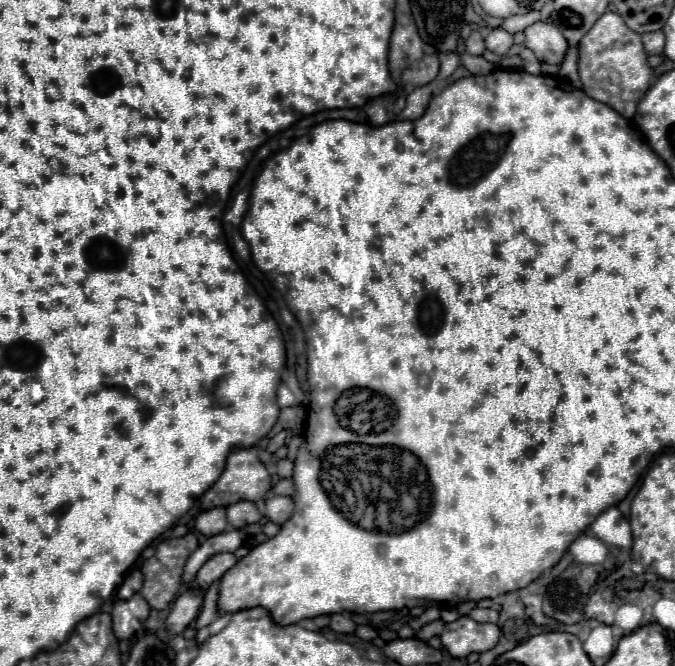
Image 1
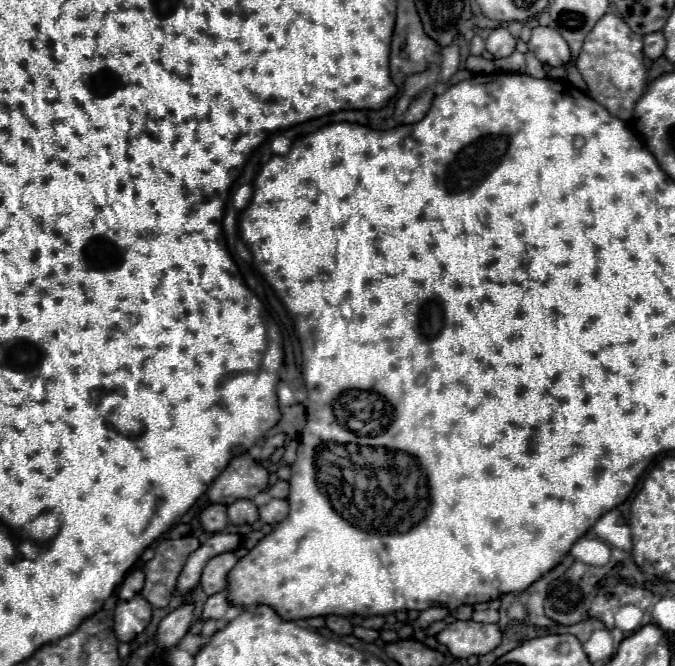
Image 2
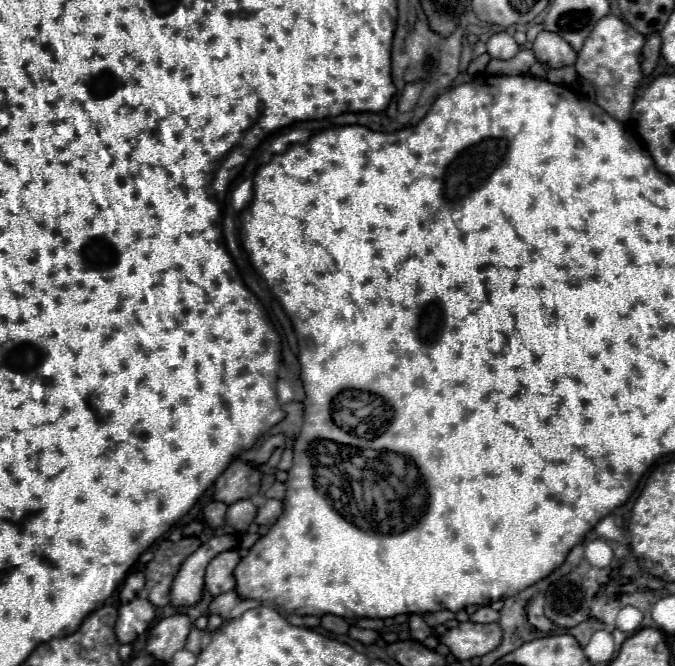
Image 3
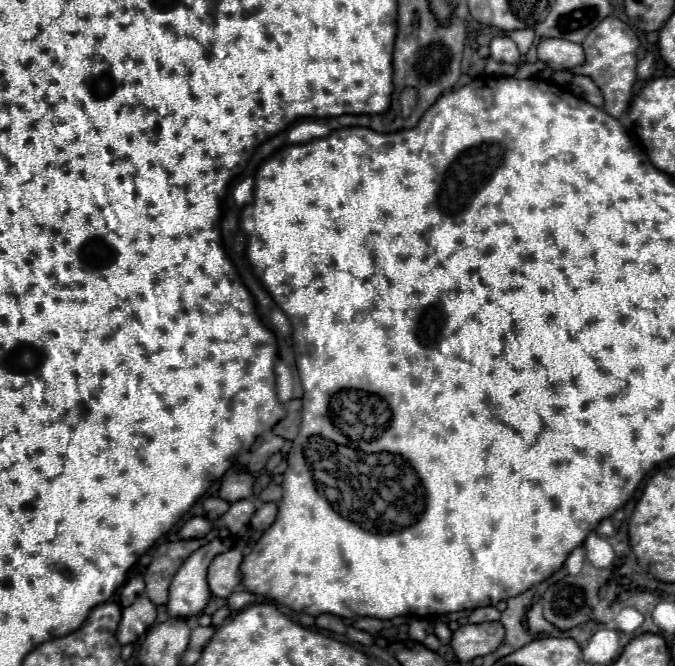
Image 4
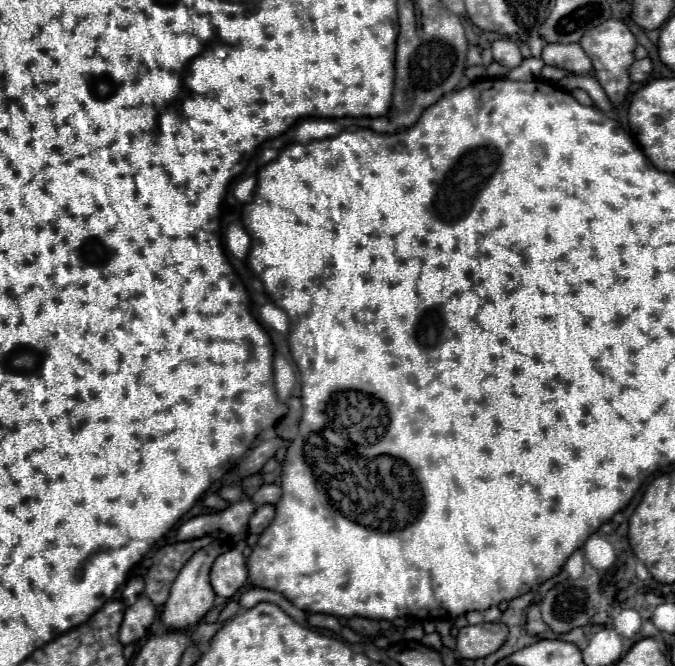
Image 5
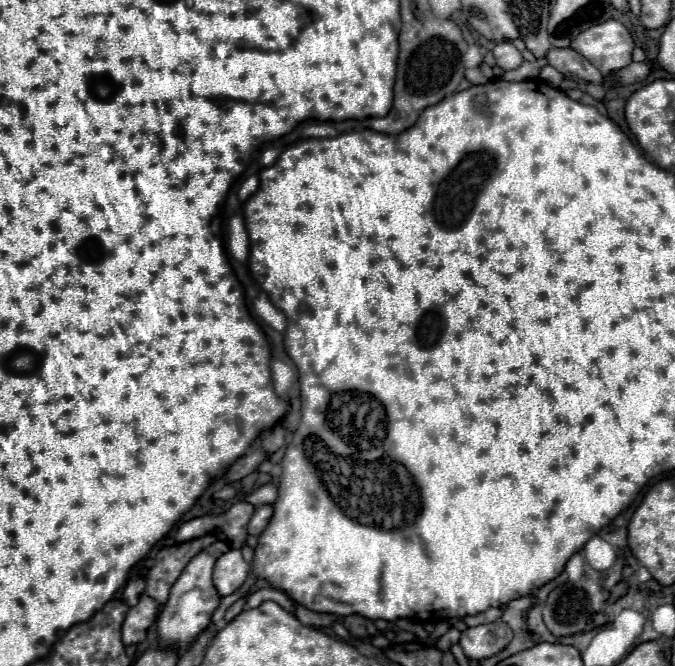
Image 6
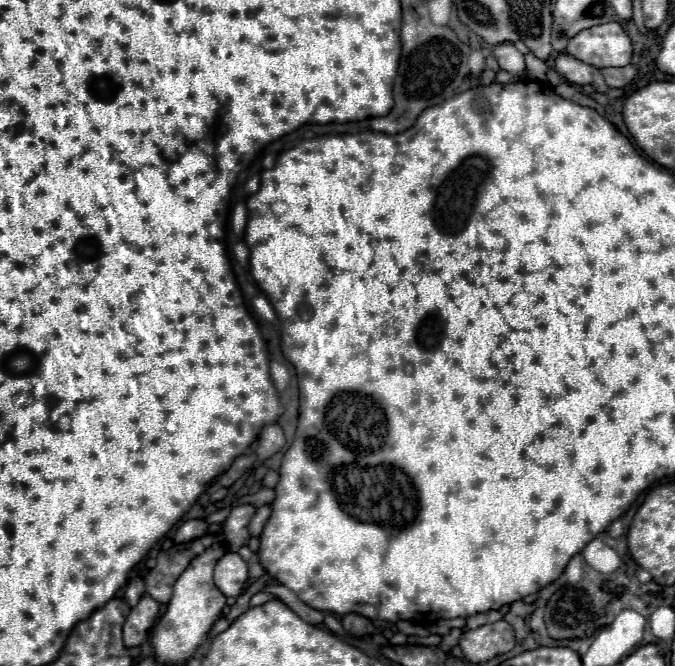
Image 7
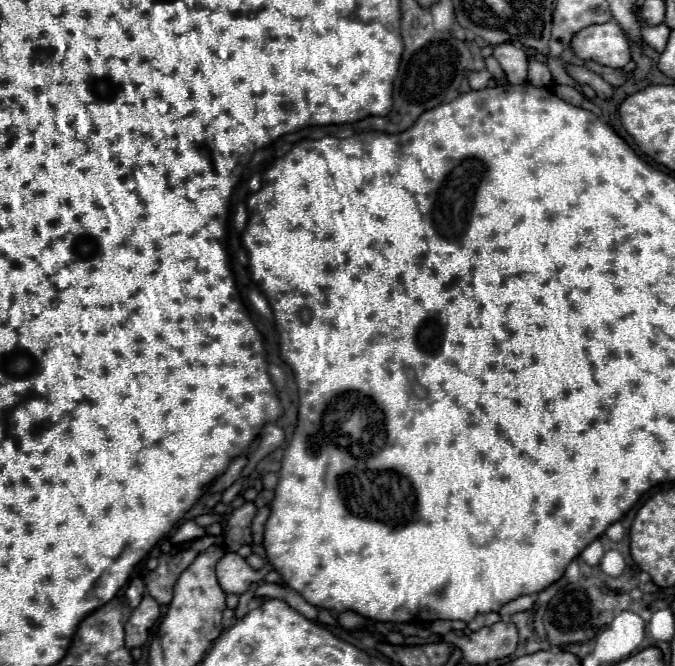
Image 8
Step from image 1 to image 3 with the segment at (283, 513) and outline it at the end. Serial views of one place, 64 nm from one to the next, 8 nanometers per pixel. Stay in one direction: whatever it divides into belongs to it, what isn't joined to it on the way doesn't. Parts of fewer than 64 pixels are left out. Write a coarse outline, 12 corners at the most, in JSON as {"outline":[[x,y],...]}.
{"outline":[[268,500],[258,508],[256,524],[270,526],[280,518],[282,502]]}

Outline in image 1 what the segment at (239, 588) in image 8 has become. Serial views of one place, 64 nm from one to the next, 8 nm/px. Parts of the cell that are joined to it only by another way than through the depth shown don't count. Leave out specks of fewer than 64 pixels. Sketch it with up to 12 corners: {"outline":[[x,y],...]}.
{"outline":[[216,554],[196,572],[198,586],[220,580],[238,558]]}

